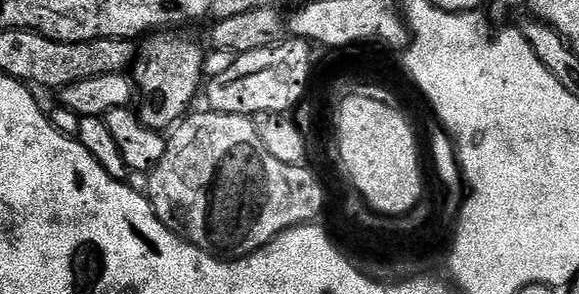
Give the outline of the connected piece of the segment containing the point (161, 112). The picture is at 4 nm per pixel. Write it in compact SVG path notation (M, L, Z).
M157 32L139 47L136 61L130 70L130 78L138 95L138 115L142 124L157 132L167 131L175 127L193 109L192 101L196 93L201 93L205 81L204 55L205 47L200 47L192 38L187 38L184 32Z

